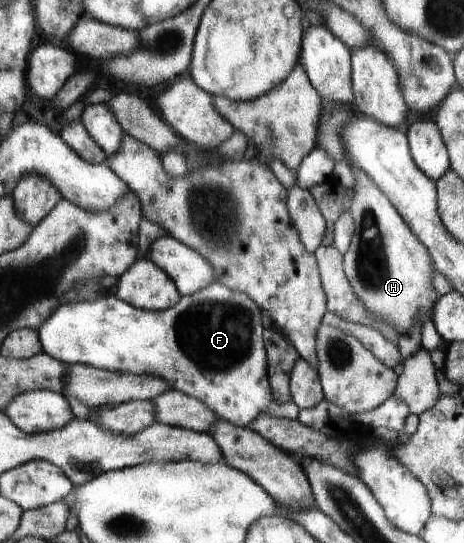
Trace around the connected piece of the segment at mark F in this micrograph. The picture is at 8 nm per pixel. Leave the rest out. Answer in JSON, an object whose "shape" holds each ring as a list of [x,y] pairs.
{"shape":[[[214,282],[207,288],[204,288],[201,292],[196,292],[193,296],[183,296],[180,303],[172,309],[157,312],[154,310],[145,310],[138,306],[125,302],[117,296],[116,293],[106,293],[102,297],[98,297],[95,302],[81,301],[78,303],[67,303],[62,305],[50,315],[49,320],[46,320],[42,327],[38,330],[40,332],[43,346],[46,352],[53,355],[59,360],[65,361],[67,364],[88,364],[94,367],[107,369],[110,371],[124,372],[127,374],[136,375],[153,375],[156,377],[166,378],[173,383],[174,390],[182,390],[184,393],[191,396],[202,398],[221,418],[235,423],[236,425],[244,427],[250,426],[253,419],[260,413],[270,414],[277,418],[288,418],[289,420],[296,420],[299,416],[299,407],[290,400],[282,405],[277,405],[271,399],[271,389],[268,383],[268,366],[266,365],[266,352],[264,344],[264,327],[262,321],[262,309],[246,294],[233,290],[230,286],[227,286],[224,282]]]}

